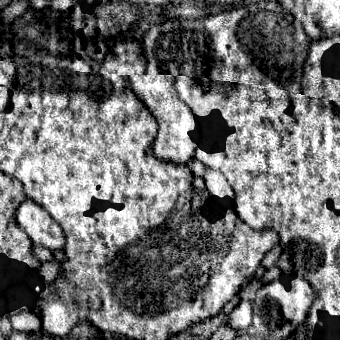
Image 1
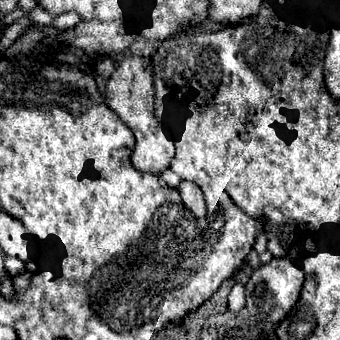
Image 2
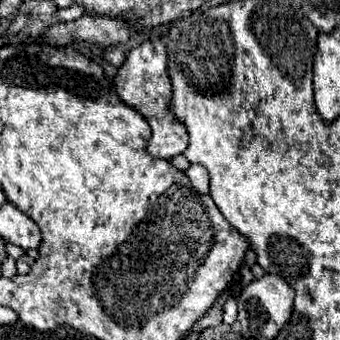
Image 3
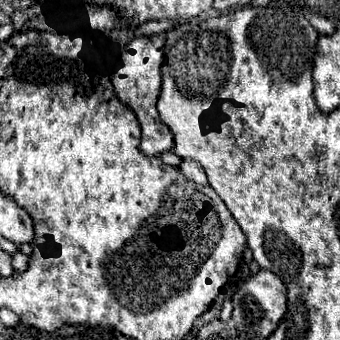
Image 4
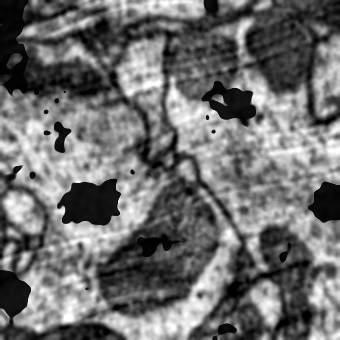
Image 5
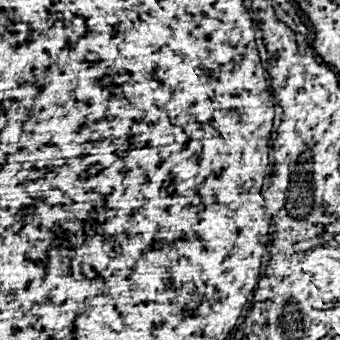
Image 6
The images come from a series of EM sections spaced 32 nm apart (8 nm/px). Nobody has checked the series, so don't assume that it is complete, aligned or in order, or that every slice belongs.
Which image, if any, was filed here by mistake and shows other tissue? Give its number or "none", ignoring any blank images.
6

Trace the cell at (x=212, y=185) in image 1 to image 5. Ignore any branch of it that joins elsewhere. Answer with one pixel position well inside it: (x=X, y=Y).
(x=184, y=167)

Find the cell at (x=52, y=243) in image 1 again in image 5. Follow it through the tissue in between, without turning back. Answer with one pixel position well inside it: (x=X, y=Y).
(x=20, y=206)

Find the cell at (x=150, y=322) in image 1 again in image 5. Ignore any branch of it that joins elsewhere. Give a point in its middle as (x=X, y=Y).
(x=37, y=115)

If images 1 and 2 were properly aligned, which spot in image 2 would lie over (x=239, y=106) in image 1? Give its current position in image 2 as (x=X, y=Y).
(x=216, y=120)

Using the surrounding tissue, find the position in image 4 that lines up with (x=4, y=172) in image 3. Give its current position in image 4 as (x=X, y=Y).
(x=6, y=170)

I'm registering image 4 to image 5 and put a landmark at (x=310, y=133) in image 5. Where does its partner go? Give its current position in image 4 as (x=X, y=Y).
(x=312, y=124)

